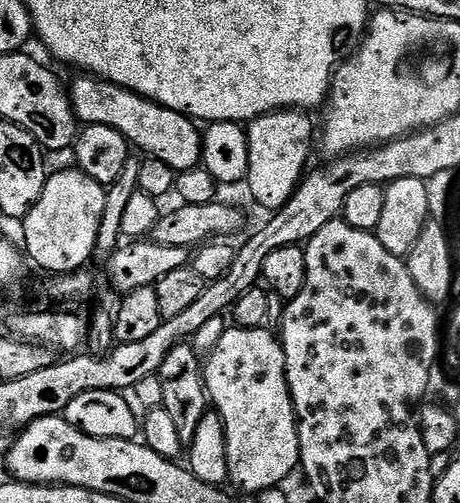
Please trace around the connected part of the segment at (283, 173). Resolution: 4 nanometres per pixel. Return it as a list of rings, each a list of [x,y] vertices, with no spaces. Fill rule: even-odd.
[[[284,110],[259,116],[246,125],[249,142],[249,170],[245,188],[266,210],[278,210],[291,200],[299,182],[308,171],[307,159],[311,156],[311,143],[317,140],[317,124],[303,110]]]

